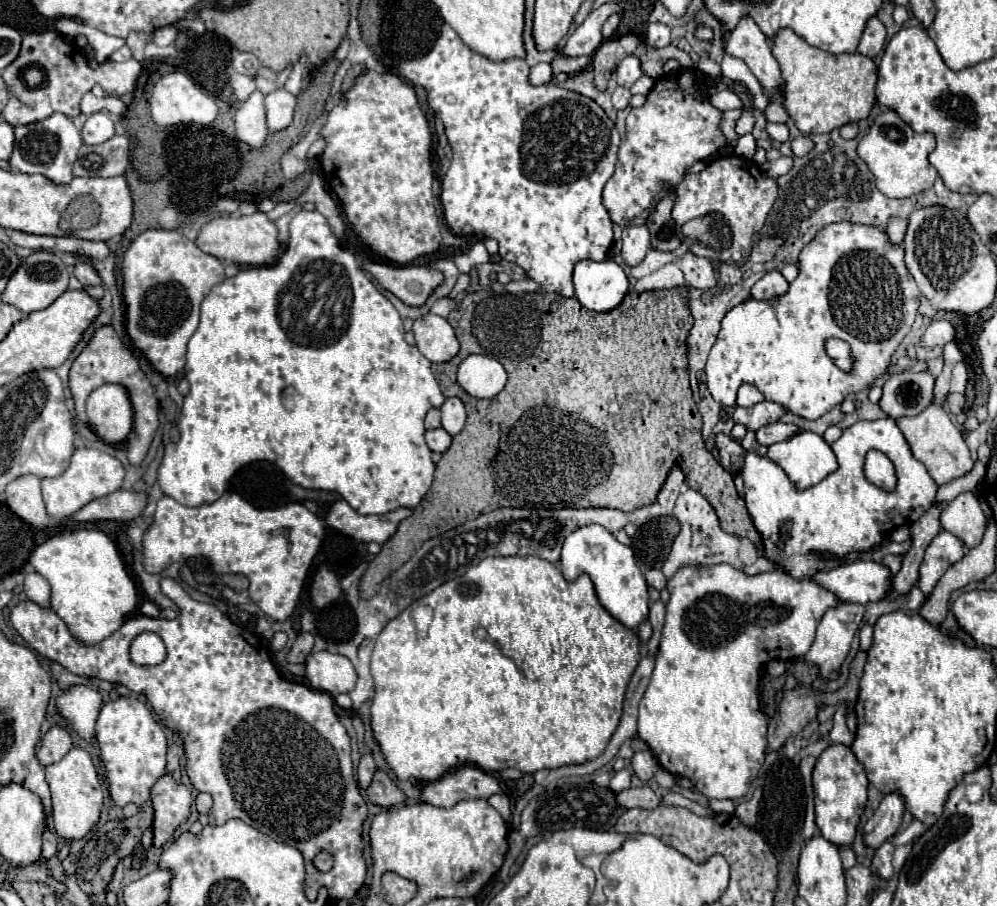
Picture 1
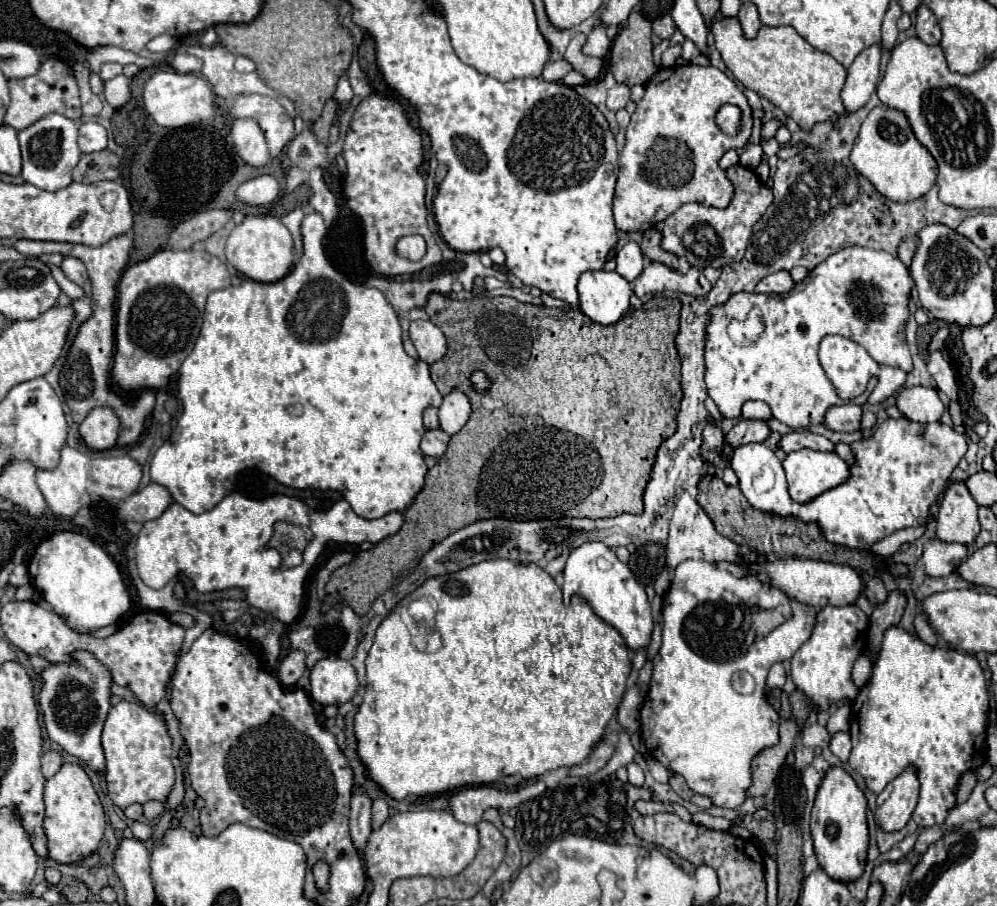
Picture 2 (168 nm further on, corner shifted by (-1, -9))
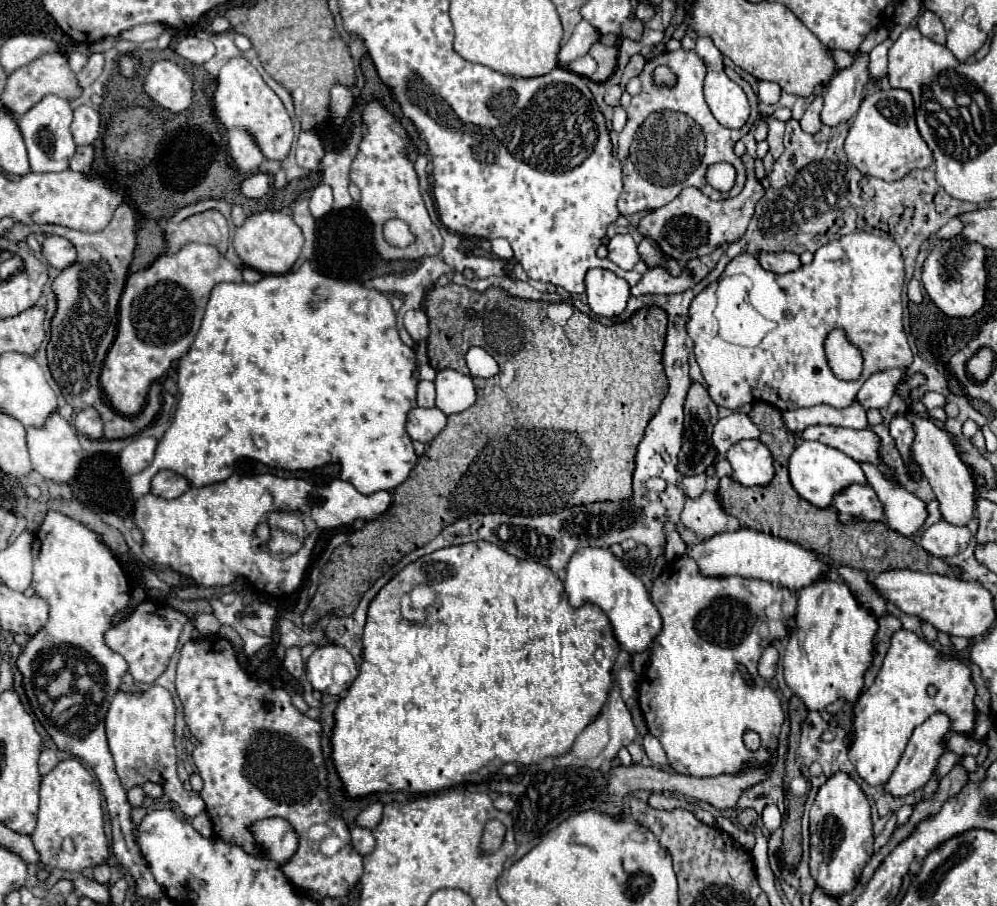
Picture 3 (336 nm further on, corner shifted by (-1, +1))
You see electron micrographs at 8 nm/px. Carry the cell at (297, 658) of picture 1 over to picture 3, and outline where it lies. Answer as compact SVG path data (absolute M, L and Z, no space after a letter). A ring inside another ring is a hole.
M289 648L289 650L287 650L285 660L283 660L283 666L287 668L287 672L289 672L293 678L299 678L299 676L305 672L305 662L303 662L303 658L301 658L299 648Z

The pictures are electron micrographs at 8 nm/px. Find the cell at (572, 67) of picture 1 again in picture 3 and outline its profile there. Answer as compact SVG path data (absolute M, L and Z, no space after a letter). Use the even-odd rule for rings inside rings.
M595 42L589 50L589 54L595 58L597 62L597 72L591 76L593 82L605 82L617 66L617 54L619 50L615 46L603 46L601 42Z

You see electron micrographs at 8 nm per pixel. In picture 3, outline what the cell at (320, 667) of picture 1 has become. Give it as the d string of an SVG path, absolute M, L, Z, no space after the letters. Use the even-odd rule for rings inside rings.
M325 644L319 646L307 660L307 680L311 682L311 686L319 692L331 692L331 694L339 694L345 688L335 686L335 680L331 676L335 664L345 664L351 672L351 676L357 676L357 666L353 656L337 644Z

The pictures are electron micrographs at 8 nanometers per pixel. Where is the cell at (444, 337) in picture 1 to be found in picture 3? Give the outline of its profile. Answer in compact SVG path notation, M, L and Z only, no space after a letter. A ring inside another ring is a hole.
M409 310L403 318L403 324L415 342L425 340L429 336L429 322L427 322L427 316L423 310Z

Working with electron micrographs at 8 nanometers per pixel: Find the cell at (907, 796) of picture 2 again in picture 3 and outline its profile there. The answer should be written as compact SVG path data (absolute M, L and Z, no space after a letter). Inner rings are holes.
M935 712L935 714L929 716L921 726L915 728L915 732L913 732L913 736L911 736L911 740L909 740L909 744L907 744L903 756L901 756L901 762L897 764L897 768L895 768L895 772L891 774L891 778L887 780L885 788L887 788L887 792L891 792L893 796L913 794L913 792L917 792L919 788L923 788L923 786L929 782L929 778L933 776L933 770L935 770L935 766L937 766L941 754L945 754L945 752L955 752L957 756L961 756L961 754L977 756L979 748L981 748L981 742L977 742L977 740L973 740L973 738L969 738L969 736L963 736L963 734L959 734L959 732L951 732L951 718L949 718L947 714Z

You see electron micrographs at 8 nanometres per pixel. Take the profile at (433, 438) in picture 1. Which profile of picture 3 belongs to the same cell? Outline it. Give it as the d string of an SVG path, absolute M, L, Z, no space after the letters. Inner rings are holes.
M411 408L407 414L407 434L411 440L429 444L447 424L447 416L439 408Z

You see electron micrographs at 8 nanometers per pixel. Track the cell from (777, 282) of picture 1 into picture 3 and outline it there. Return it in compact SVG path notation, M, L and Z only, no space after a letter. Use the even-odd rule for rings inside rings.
M759 252L759 262L765 270L771 270L775 274L785 274L785 272L793 272L801 266L799 256L793 252Z

